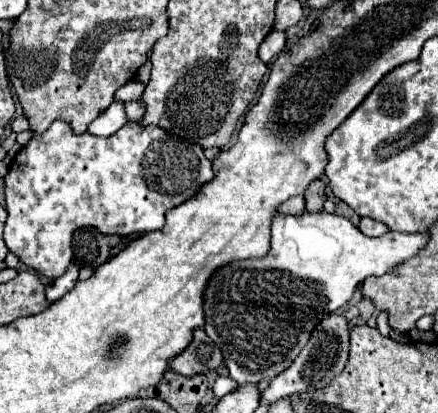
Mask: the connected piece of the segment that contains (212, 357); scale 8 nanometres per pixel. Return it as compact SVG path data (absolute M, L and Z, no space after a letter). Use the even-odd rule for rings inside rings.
M197 328L193 332L191 344L185 348L185 352L171 358L171 370L183 376L193 376L201 372L215 370L221 364L221 350L217 344L205 334L205 330Z

